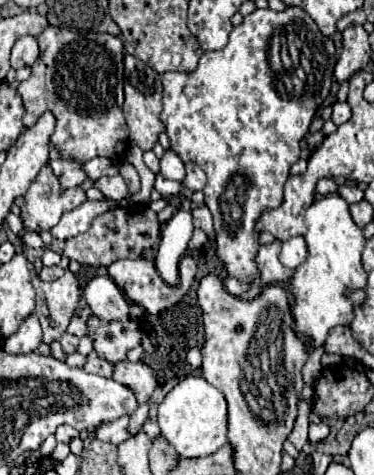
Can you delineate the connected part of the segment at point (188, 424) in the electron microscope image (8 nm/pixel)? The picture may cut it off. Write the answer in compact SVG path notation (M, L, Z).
M187 376L159 404L157 416L161 434L179 452L181 458L203 458L215 454L227 444L227 402L221 390L211 386L203 376Z

